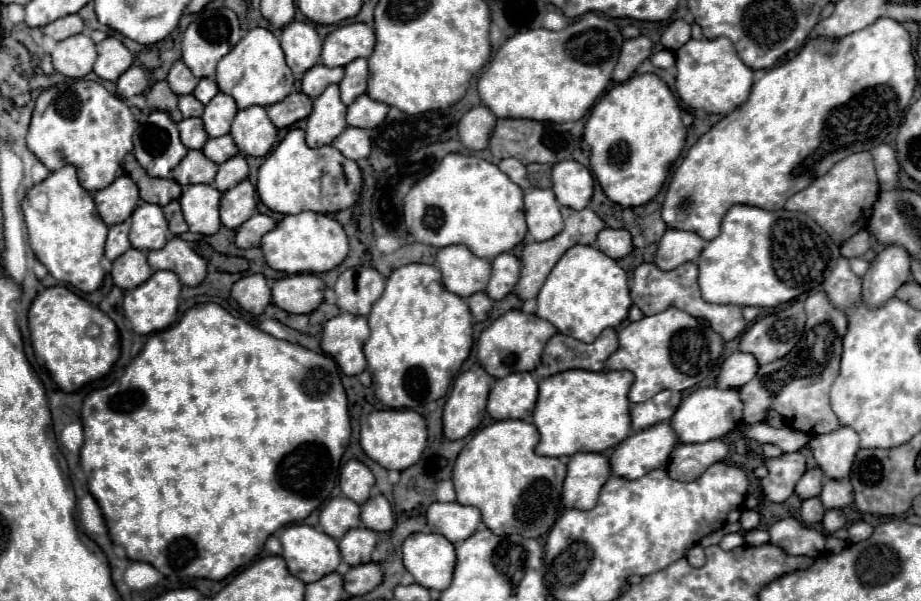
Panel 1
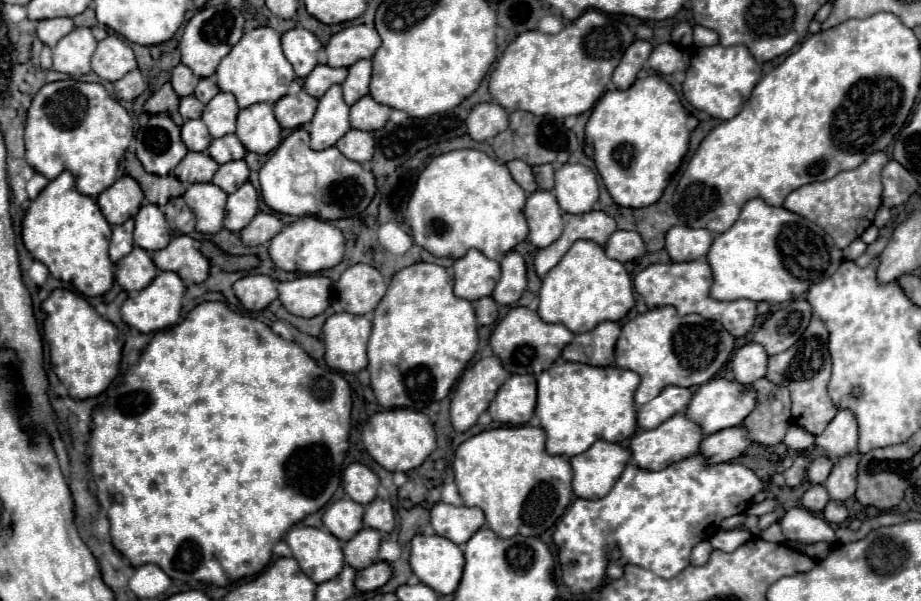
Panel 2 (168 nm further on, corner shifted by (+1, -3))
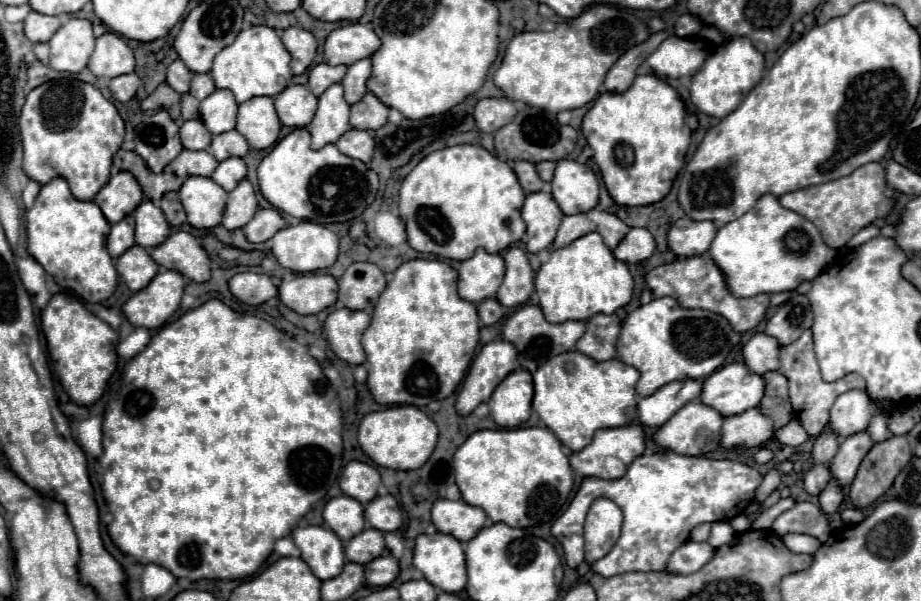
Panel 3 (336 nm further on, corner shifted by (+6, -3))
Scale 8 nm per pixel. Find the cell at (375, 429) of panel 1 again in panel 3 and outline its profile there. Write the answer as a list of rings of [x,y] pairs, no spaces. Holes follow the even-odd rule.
[[[393,406],[379,412],[369,412],[359,424],[359,444],[363,452],[379,466],[393,470],[421,468],[435,450],[439,438],[437,424],[415,406]]]

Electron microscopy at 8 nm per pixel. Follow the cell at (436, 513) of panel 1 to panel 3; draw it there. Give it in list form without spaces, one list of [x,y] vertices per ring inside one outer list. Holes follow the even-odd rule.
[[[437,500],[431,510],[433,524],[443,534],[453,534],[457,540],[471,540],[487,522],[487,516],[481,508],[469,506],[463,500]]]

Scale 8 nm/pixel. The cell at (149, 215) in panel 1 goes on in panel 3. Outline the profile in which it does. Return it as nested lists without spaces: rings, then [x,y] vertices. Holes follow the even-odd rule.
[[[143,200],[141,206],[135,210],[135,242],[145,248],[155,248],[167,240],[171,234],[171,226],[165,220],[161,208],[157,208],[151,200]]]

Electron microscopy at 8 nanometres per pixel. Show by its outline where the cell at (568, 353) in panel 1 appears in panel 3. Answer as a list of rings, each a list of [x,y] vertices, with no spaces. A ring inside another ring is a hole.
[[[595,314],[587,322],[587,332],[577,342],[575,348],[595,360],[615,358],[619,332],[621,332],[621,320],[617,314]]]

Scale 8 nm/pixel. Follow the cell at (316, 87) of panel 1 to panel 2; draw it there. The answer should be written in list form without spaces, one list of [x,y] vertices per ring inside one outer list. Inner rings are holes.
[[[316,66],[304,80],[304,90],[320,98],[332,84],[342,84],[346,78],[346,68],[330,68],[330,66]]]

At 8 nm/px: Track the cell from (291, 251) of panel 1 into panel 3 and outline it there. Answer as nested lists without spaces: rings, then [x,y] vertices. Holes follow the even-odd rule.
[[[303,220],[297,226],[287,226],[287,228],[279,230],[273,236],[273,254],[279,260],[279,264],[287,270],[315,272],[315,270],[333,266],[333,262],[337,260],[337,254],[339,254],[339,238],[335,232],[327,230],[325,226]]]

